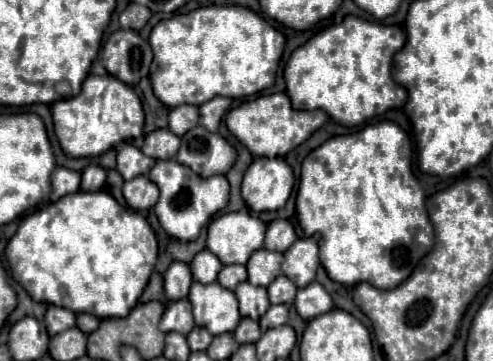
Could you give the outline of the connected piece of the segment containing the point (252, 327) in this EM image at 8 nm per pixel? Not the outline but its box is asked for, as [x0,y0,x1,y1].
[233,318,261,344]

